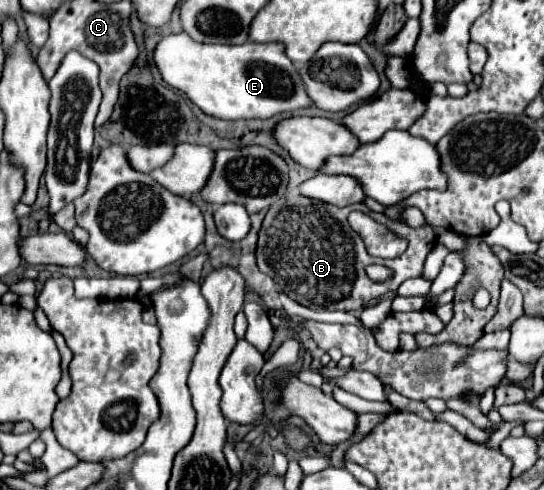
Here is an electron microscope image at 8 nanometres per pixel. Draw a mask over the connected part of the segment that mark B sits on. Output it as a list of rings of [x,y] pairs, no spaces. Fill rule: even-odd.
[[[304,195],[272,205],[260,229],[256,251],[258,267],[262,273],[270,277],[282,277],[288,285],[298,287],[302,301],[314,305],[316,309],[330,311],[356,311],[366,307],[368,301],[378,299],[388,291],[396,291],[402,281],[420,277],[426,255],[436,245],[434,231],[430,227],[412,229],[406,225],[406,239],[410,241],[406,253],[396,259],[370,259],[360,235],[348,225],[348,213],[354,209],[368,211],[366,205],[350,205],[340,209],[324,201],[308,199]],[[370,263],[390,267],[394,275],[382,283],[372,281],[364,271]]]

